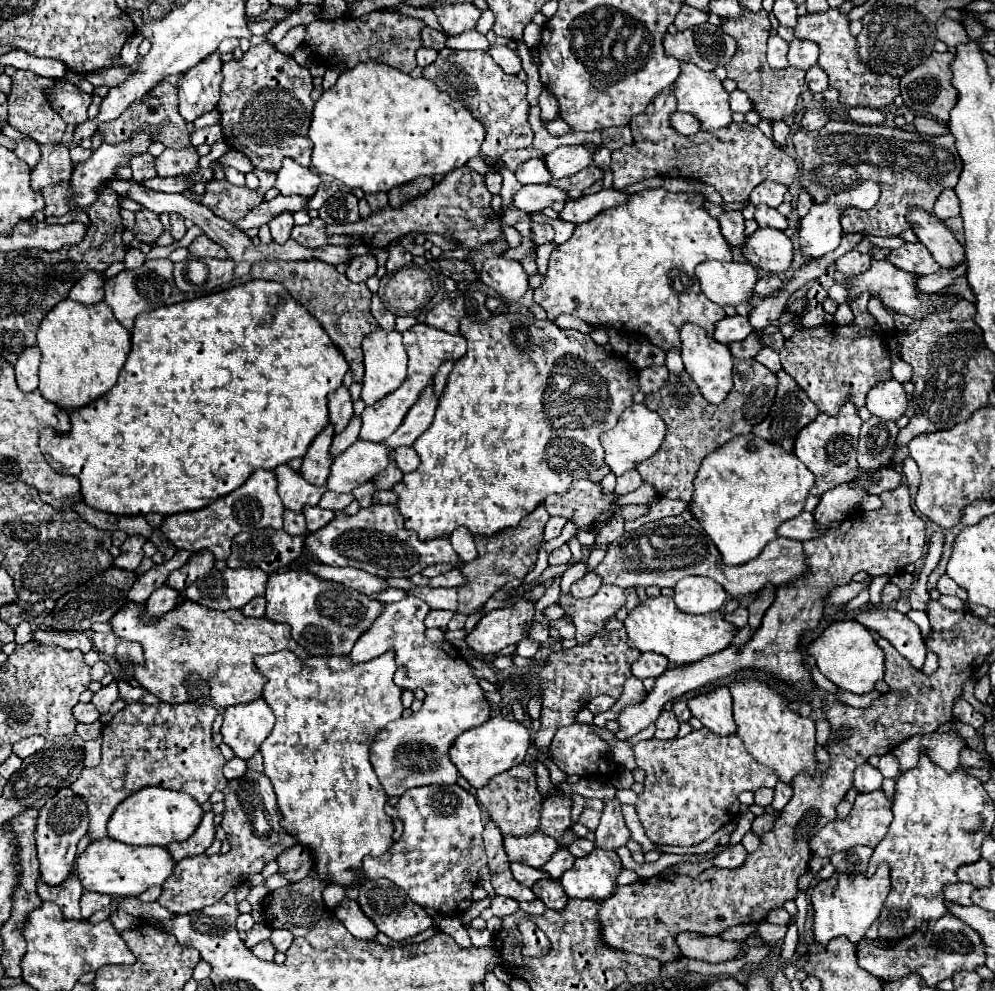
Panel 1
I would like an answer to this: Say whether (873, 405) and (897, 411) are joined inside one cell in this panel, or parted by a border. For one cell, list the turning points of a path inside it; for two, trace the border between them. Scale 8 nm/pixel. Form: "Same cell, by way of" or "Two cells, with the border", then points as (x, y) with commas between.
Same cell, by way of (885, 409)

